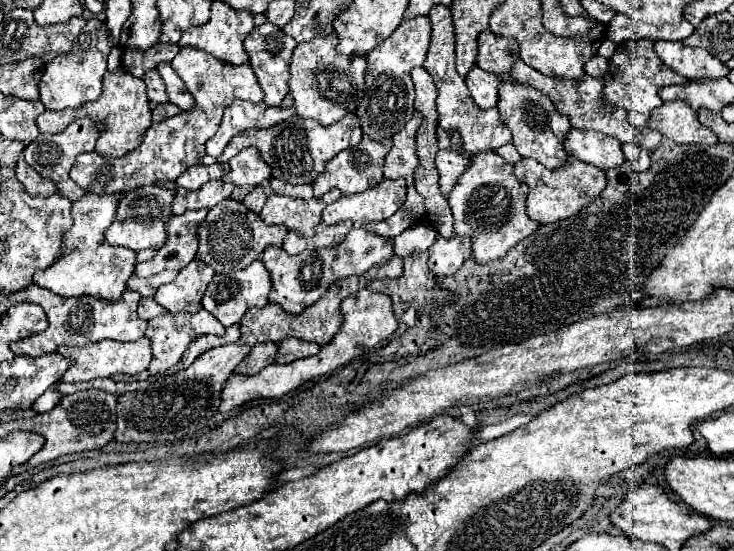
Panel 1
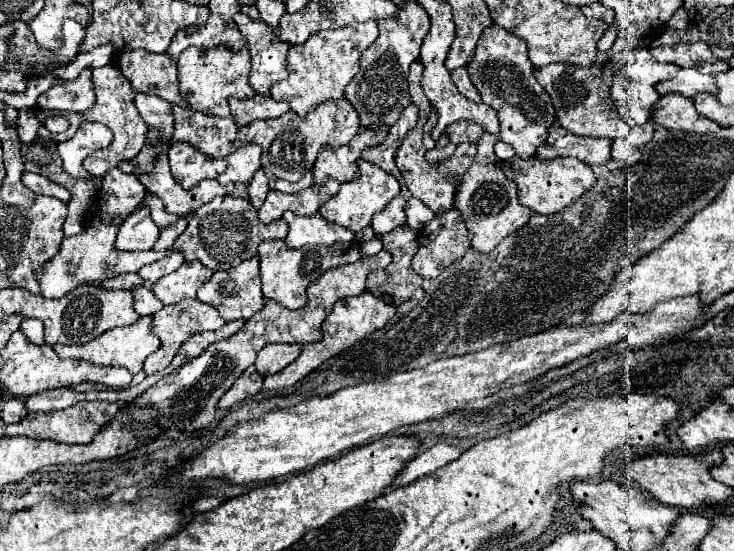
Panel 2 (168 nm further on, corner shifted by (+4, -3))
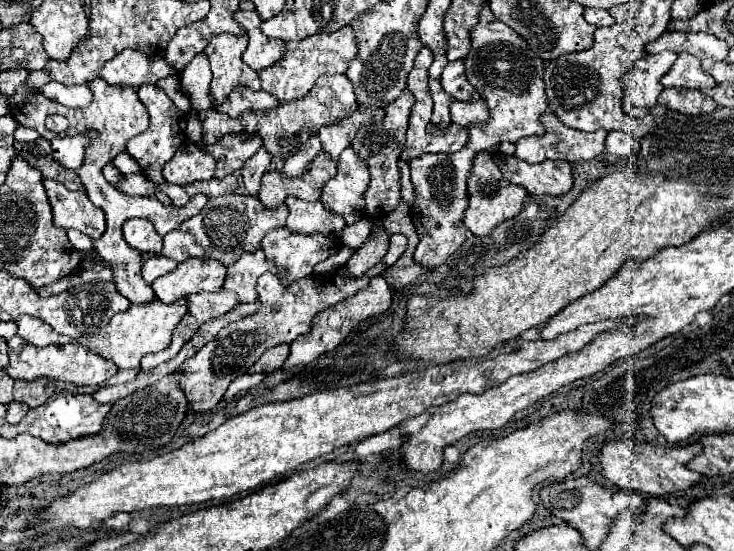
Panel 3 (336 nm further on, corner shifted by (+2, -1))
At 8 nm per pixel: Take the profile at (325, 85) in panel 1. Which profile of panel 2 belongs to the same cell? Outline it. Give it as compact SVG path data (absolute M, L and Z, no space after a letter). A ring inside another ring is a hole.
M352 22L349 28L337 28L329 32L319 32L303 44L295 44L287 52L287 80L271 86L271 98L289 102L291 110L301 118L315 106L327 100L339 100L345 94L345 86L359 72L359 58L367 46L375 42L379 34L377 22Z

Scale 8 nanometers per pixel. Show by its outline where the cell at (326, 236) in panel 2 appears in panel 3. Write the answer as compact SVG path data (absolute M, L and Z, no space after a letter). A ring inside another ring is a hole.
M289 196L285 200L285 204L289 208L289 218L287 218L285 226L291 232L301 232L301 234L317 232L317 234L335 238L345 228L345 220L341 220L341 216L325 210L319 200L303 202L303 200Z

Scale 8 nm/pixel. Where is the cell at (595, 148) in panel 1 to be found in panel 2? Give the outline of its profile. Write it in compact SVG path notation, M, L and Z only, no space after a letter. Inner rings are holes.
M553 124L549 128L547 142L541 146L537 156L539 158L575 156L591 166L607 164L611 160L611 140L575 136L569 130L563 130L559 124Z

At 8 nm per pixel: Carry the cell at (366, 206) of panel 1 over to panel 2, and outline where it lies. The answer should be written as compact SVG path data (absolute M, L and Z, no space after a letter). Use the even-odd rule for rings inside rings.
M359 162L359 180L353 180L353 182L347 182L347 184L341 184L341 190L321 206L319 214L329 220L329 222L337 222L353 232L359 232L363 230L365 226L369 226L373 214L381 212L393 198L399 196L401 192L401 186L397 182L397 178L393 174L387 174L385 170L381 170L379 166L375 164L369 164L369 162Z

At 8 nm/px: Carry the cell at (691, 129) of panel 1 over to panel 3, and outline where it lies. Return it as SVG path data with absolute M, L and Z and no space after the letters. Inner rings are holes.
M665 88L659 94L659 102L683 114L713 112L717 108L717 102L711 100L711 96L705 96L701 90L685 90L685 88Z

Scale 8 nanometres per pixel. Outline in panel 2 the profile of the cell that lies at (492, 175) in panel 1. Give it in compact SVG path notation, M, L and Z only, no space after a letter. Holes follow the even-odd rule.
M483 132L481 140L477 142L475 162L471 164L469 172L463 176L461 186L459 186L459 190L455 194L455 200L453 200L453 206L461 212L467 230L473 234L471 248L475 248L475 250L479 250L483 254L495 250L495 246L503 238L507 238L515 230L523 228L529 222L529 218L531 218L531 210L521 206L519 200L517 200L517 186L515 186L515 182L511 182L503 174L501 162L493 154L495 142L497 142L497 138L493 134Z

